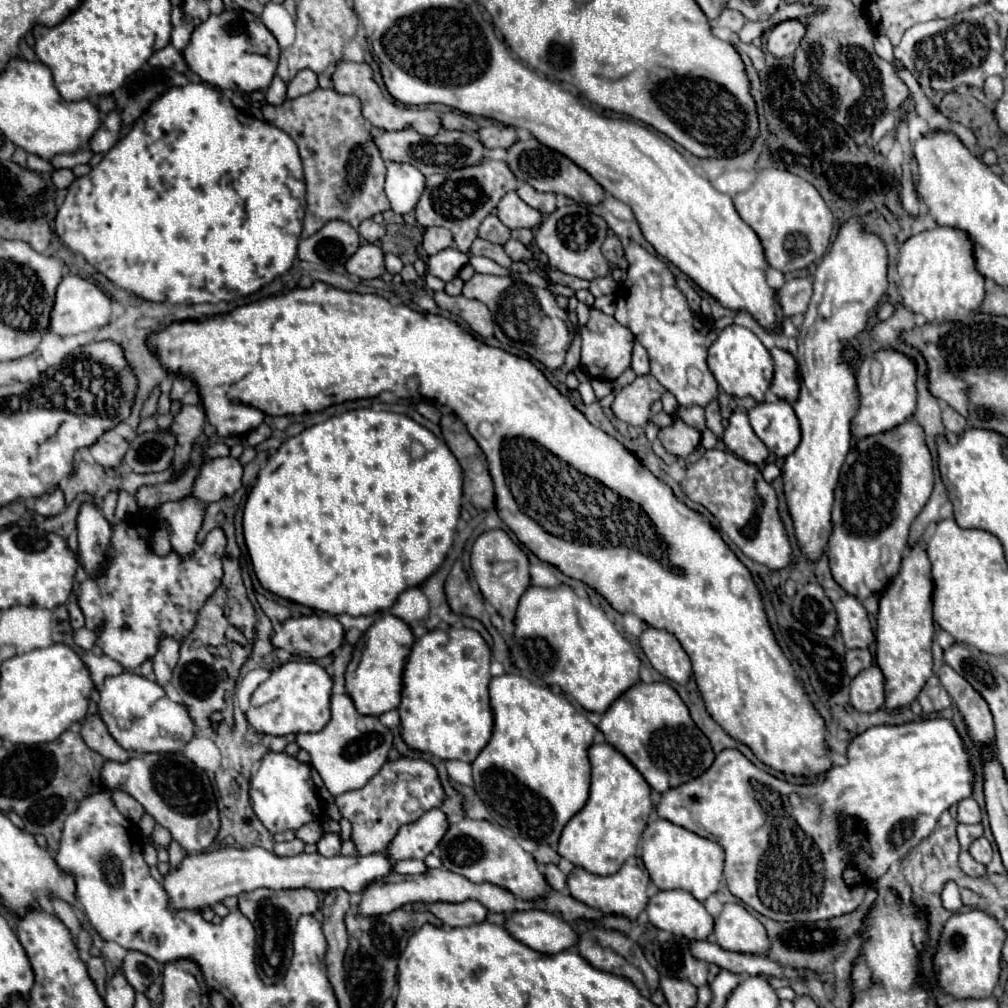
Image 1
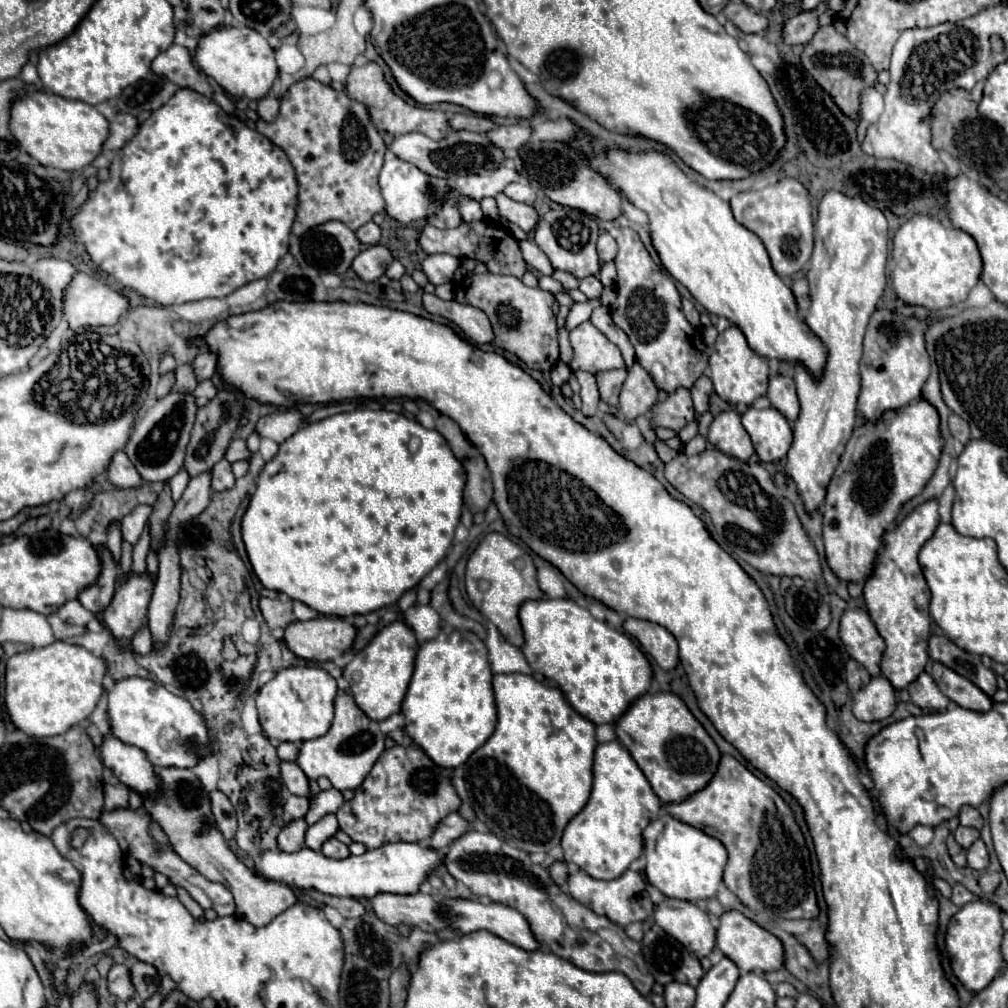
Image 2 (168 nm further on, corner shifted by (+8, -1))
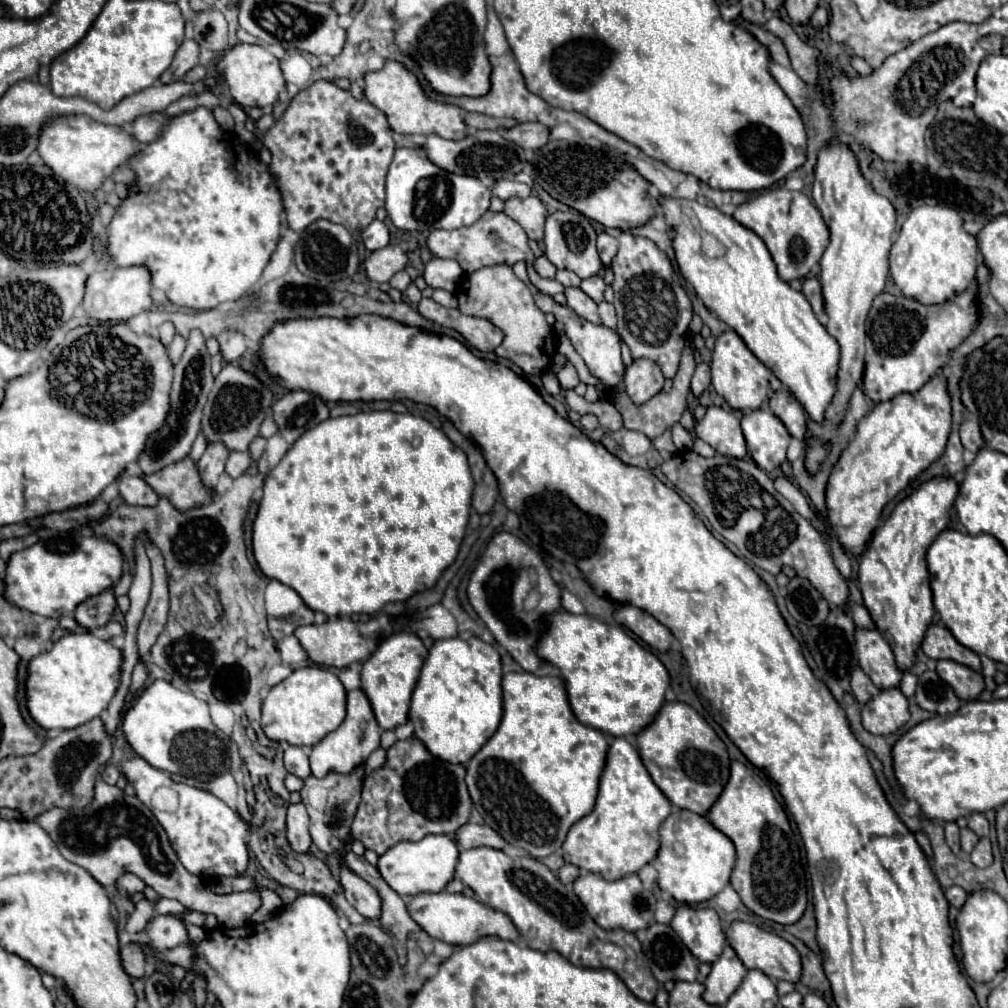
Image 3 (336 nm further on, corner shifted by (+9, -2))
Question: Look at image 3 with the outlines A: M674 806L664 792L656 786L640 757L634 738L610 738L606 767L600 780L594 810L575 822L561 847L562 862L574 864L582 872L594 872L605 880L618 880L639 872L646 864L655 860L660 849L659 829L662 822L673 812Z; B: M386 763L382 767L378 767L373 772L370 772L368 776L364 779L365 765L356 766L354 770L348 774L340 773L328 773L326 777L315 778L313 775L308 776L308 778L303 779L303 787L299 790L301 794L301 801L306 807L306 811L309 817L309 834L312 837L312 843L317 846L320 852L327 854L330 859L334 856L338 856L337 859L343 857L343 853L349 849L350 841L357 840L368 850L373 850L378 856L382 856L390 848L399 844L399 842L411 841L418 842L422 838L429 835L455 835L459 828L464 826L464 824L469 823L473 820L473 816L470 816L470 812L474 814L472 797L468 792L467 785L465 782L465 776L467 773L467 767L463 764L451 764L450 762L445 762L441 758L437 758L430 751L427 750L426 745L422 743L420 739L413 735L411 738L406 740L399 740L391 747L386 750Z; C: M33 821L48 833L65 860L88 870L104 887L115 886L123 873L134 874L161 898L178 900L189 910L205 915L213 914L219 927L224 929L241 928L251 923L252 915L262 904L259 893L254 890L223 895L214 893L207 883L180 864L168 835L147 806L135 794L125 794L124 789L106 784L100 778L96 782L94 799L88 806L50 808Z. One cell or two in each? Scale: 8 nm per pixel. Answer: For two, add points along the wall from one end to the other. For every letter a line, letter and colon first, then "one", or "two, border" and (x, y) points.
A: one
B: two, border (364, 779), (362, 781), (360, 801), (350, 825), (350, 837), (352, 839)
C: one

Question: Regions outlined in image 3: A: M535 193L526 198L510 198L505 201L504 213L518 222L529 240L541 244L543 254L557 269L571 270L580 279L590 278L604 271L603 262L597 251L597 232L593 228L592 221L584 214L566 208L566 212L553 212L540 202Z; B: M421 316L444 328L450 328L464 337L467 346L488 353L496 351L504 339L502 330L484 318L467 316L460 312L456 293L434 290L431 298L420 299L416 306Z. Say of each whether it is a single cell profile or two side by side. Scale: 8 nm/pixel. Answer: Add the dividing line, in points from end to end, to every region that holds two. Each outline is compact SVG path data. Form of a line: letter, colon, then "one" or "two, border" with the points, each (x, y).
A: two, border (550, 211), (544, 221), (544, 233), (541, 244)
B: two, border (431, 296), (442, 305), (458, 309)

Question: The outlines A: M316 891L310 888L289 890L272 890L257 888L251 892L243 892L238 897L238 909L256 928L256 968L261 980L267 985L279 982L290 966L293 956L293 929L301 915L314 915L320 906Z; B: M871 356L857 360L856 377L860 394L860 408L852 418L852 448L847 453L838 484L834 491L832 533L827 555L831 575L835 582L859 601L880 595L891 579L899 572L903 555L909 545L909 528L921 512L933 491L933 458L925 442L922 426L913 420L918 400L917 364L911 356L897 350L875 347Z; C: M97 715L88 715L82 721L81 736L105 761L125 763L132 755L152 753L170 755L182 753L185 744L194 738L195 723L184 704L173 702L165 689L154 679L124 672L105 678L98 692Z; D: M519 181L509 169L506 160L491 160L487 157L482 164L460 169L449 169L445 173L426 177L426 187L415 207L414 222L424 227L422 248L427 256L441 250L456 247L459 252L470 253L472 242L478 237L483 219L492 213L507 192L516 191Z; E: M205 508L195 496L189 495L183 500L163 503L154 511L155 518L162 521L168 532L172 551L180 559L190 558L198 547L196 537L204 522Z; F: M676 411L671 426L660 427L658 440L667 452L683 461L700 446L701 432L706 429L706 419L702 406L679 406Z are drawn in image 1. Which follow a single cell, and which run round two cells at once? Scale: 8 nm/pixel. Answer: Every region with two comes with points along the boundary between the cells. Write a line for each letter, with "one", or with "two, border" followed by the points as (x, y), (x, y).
A: one
B: two, border (912, 417), (910, 416), (901, 423), (884, 431), (855, 439)
C: two, border (99, 714), (110, 735), (132, 754)
D: two, border (424, 229), (430, 226), (445, 227), (451, 233), (455, 245)
E: one
F: two, border (675, 416), (688, 424), (701, 431)

